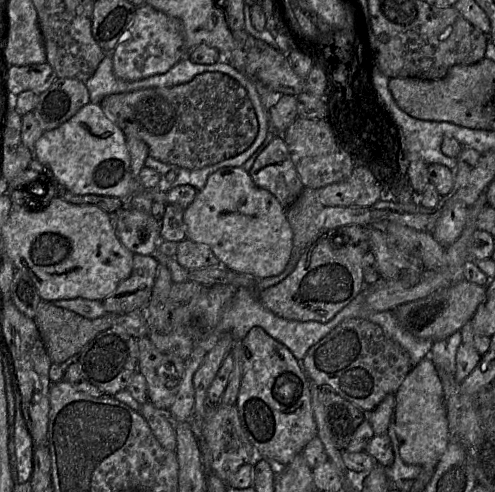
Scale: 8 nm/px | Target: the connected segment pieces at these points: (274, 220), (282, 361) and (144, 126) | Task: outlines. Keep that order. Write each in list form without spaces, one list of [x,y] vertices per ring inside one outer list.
[[[224,167],[211,174],[184,212],[186,238],[208,247],[220,265],[265,279],[280,275],[293,249],[293,231],[284,209],[269,191],[256,186],[243,167]]]
[[[259,326],[252,327],[241,341],[241,383],[235,406],[241,426],[256,455],[267,459],[276,467],[290,463],[317,436],[309,378],[291,351]]]
[[[204,72],[187,83],[172,87],[111,94],[99,105],[126,137],[136,137],[147,144],[149,156],[188,170],[202,169],[239,155],[252,144],[258,131],[255,110],[246,90],[236,80],[220,72]]]

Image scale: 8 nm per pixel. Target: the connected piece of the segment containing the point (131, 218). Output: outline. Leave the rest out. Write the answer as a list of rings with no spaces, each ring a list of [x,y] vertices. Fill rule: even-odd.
[[[122,207],[108,214],[112,217],[123,246],[134,254],[154,255],[161,241],[161,222],[151,212],[148,214],[131,207]]]

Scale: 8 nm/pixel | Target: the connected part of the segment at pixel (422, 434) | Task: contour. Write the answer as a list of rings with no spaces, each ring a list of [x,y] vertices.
[[[430,353],[408,373],[395,397],[395,432],[401,459],[406,464],[435,468],[447,449],[449,428],[443,386]]]

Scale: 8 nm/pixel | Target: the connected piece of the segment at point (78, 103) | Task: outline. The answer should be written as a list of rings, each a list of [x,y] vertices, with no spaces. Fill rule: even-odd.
[[[58,77],[51,86],[39,94],[33,110],[43,131],[55,129],[90,103],[85,82]]]

